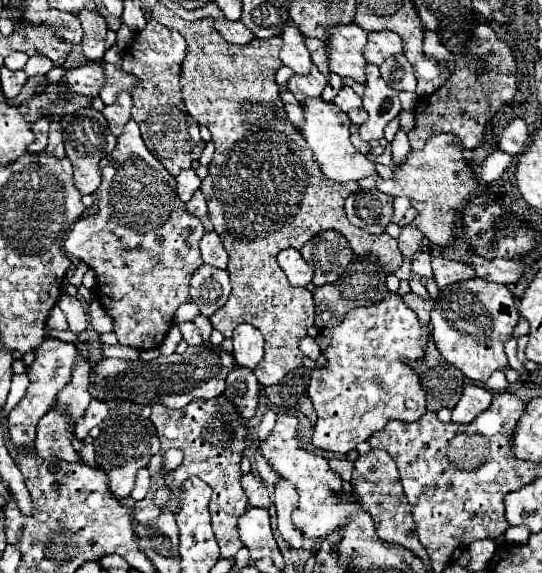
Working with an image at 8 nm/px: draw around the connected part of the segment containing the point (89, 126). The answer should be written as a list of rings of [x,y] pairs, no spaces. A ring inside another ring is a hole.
[[[91,107],[81,109],[73,115],[65,115],[61,117],[61,125],[63,125],[63,139],[65,139],[65,153],[73,163],[73,181],[75,187],[87,195],[93,193],[99,183],[101,183],[101,173],[99,173],[99,161],[105,157],[105,153],[113,151],[115,147],[115,137],[109,131],[105,117],[101,111],[95,111]]]

